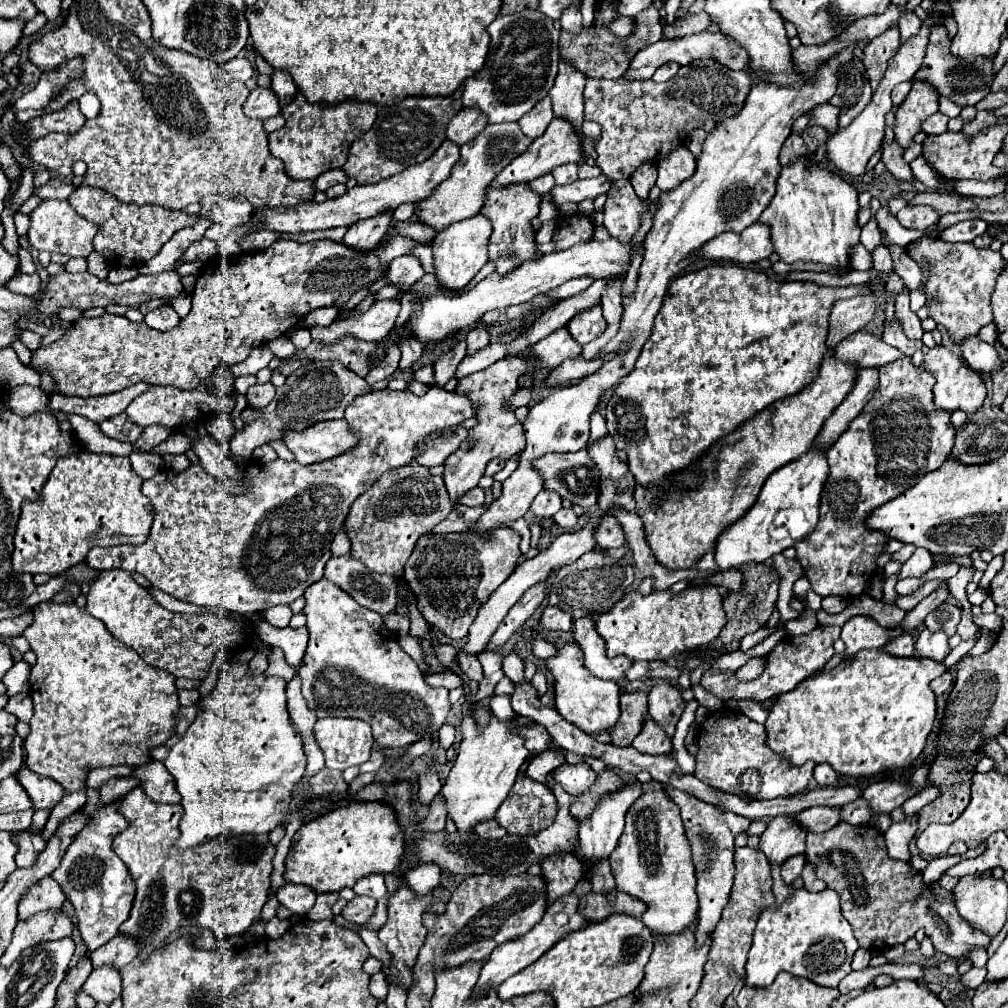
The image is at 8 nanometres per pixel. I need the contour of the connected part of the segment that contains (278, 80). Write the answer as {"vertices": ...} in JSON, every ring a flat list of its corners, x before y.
{"vertices":[[273,70,273,76,271,76,271,90,277,92,277,98,279,98,279,104,285,106,285,102,289,102,289,98,293,98,293,94,297,92,297,86,293,82,293,78,289,76,289,72,285,70]]}

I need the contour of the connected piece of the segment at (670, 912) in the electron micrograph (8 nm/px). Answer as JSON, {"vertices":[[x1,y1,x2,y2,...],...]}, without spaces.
{"vertices":[[643,792,629,808,625,830,619,838,609,864,617,882,617,890,647,904,643,924,655,934,681,934,697,920,695,868,691,862,691,848,685,838,683,822,675,802,657,792]]}

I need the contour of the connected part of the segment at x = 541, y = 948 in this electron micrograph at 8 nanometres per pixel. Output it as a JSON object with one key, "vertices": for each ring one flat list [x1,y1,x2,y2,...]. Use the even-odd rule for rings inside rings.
{"vertices":[[573,892,567,894,565,898,553,902,551,906,547,906,543,920,541,920,533,930,529,930,525,936,521,936,521,938,517,938,517,940,503,942,501,946,497,946,497,948,491,952,491,956,487,958,485,966,481,968,481,976,479,976,479,980,477,980,475,988,473,988,473,996,475,996,475,998,485,996,489,990,493,990,495,986,499,986,503,980,507,980,509,976,515,976,517,972,521,972,523,968,527,968,529,964,533,964,541,954,545,954,545,952,547,952,555,942,559,942,563,936,567,936,569,932,575,932,575,930,583,928,583,926,585,926,585,920,579,916,577,904,579,904,577,896,575,896]]}

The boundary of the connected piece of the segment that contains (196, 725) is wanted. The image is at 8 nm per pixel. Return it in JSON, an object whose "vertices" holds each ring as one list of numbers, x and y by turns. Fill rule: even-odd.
{"vertices":[[225,660,221,665,220,675,212,693,203,697,203,702,199,704,199,712,193,720,193,724,187,728,187,732,183,734,183,738,171,748,169,756,165,758,165,766,167,770,173,774,175,784,179,794,183,796,181,806,183,806,183,818,181,818,181,836,175,842,177,848,193,848,193,846,201,846,217,836,241,836,241,834,269,834,273,828,277,828,281,824,281,820,287,816,289,812,289,802,291,802,291,792,295,790,297,782,303,776,303,770,307,766,307,754,303,750,303,738,299,734,299,730,295,728,295,724,289,718,287,712,287,702,285,702,285,680,279,676,247,676,247,664,233,664,231,660]]}

